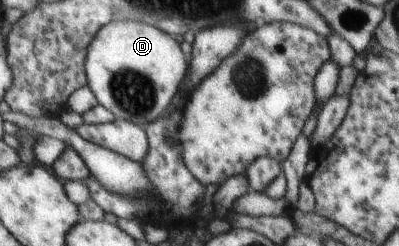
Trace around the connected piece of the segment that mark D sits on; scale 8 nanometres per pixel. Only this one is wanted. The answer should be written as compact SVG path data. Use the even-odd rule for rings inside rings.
M112 20L98 30L94 40L86 50L84 61L86 86L94 94L96 101L105 106L116 119L129 121L139 128L151 124L169 106L183 75L185 75L185 57L179 45L155 26L139 20Z

